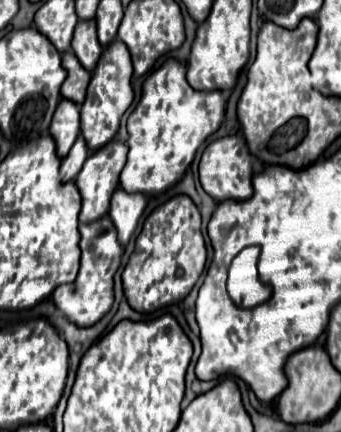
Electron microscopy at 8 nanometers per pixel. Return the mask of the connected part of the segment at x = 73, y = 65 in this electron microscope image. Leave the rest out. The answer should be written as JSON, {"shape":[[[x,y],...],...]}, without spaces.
{"shape":[[[73,52],[63,54],[63,68],[67,70],[67,80],[61,86],[63,98],[67,98],[75,104],[83,104],[91,74],[79,64],[79,60],[77,60],[77,56],[73,56]]]}

